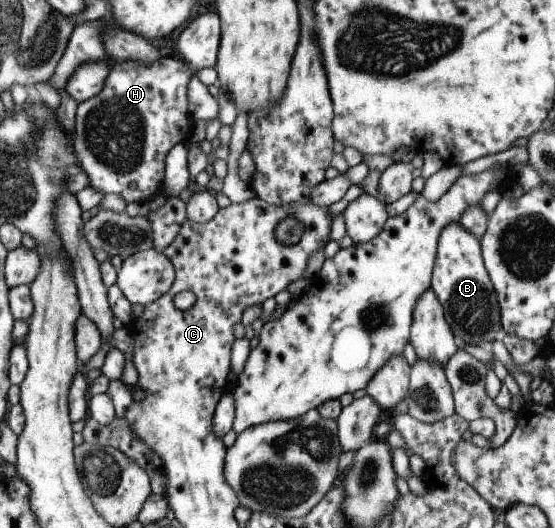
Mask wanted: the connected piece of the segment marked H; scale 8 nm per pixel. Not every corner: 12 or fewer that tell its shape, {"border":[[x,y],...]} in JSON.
{"border":[[120,62],[77,104],[88,187],[146,203],[191,140],[194,69]]}

